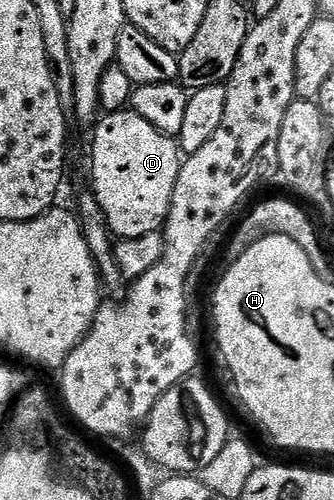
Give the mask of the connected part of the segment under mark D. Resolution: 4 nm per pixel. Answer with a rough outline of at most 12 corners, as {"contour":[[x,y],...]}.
{"contour":[[133,111],[92,131],[113,234],[163,230],[179,144]]}

